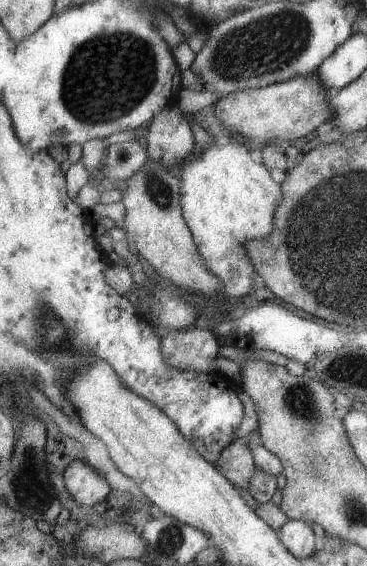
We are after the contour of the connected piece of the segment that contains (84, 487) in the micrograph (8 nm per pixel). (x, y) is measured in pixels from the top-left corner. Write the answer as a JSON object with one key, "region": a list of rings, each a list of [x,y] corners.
{"region":[[[78,459],[68,463],[63,471],[63,480],[70,499],[87,508],[100,503],[111,490],[102,474]]]}

